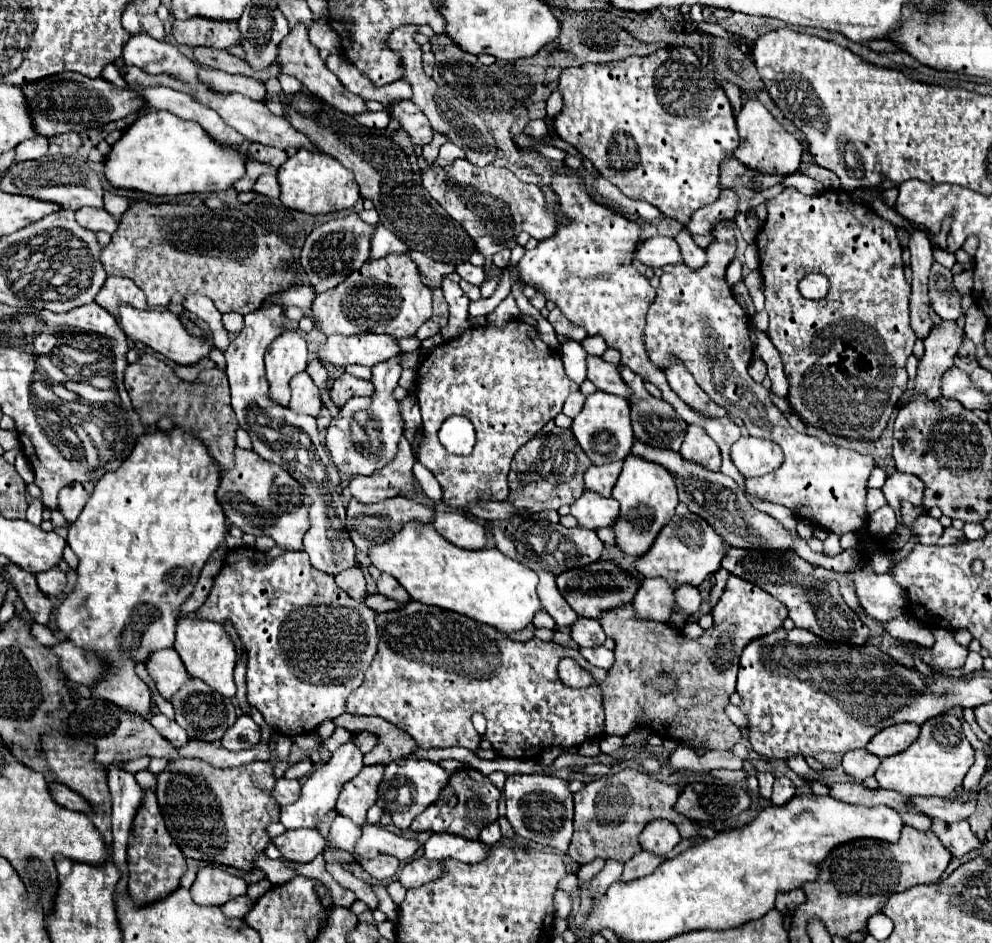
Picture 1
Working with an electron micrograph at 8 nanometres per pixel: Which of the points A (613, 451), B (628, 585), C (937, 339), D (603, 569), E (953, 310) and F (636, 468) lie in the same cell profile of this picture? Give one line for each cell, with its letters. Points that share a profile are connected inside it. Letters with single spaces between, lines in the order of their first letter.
A
B D
C
E
F

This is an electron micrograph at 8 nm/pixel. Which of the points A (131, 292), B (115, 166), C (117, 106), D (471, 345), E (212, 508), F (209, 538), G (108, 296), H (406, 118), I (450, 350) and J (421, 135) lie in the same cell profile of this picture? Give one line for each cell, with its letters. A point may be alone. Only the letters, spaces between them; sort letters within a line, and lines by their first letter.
A G
B
C
D I
E F
H J

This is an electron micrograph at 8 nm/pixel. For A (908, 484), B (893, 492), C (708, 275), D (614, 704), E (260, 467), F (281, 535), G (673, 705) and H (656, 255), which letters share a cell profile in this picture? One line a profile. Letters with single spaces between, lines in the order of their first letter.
A B
C
D G
E F
H

